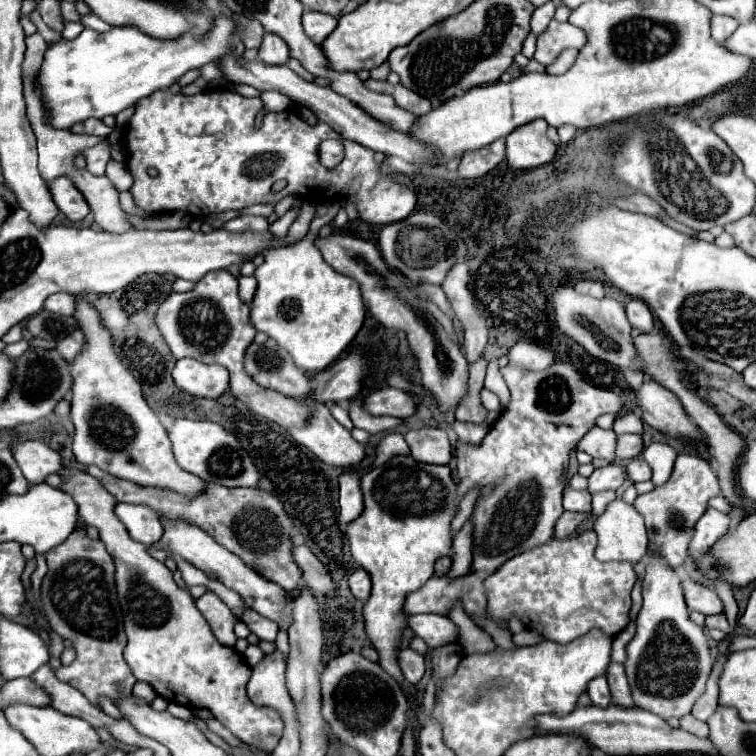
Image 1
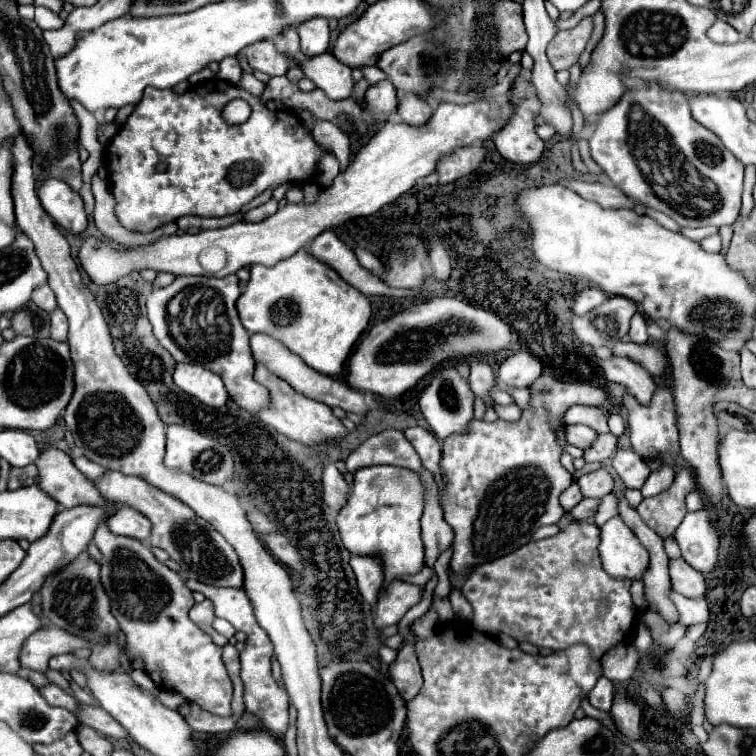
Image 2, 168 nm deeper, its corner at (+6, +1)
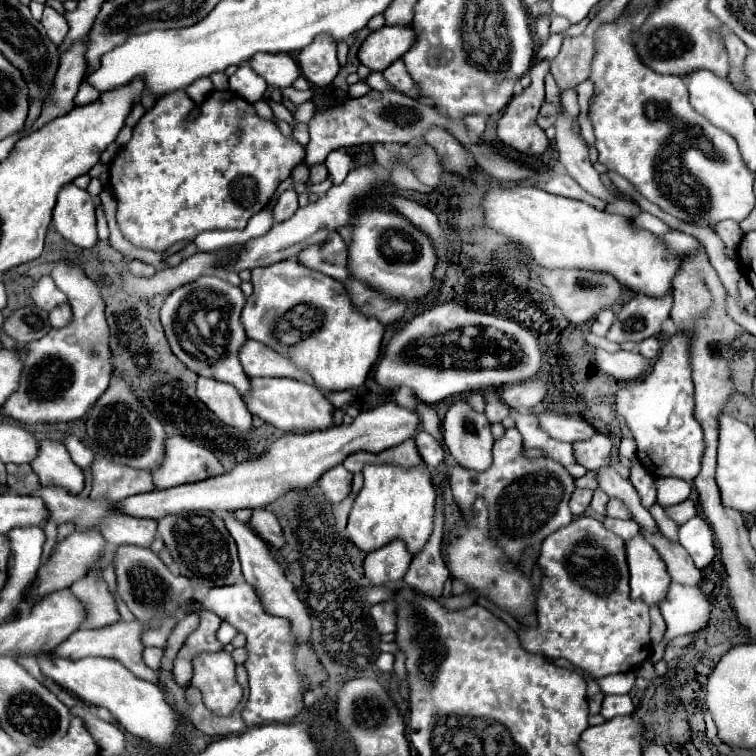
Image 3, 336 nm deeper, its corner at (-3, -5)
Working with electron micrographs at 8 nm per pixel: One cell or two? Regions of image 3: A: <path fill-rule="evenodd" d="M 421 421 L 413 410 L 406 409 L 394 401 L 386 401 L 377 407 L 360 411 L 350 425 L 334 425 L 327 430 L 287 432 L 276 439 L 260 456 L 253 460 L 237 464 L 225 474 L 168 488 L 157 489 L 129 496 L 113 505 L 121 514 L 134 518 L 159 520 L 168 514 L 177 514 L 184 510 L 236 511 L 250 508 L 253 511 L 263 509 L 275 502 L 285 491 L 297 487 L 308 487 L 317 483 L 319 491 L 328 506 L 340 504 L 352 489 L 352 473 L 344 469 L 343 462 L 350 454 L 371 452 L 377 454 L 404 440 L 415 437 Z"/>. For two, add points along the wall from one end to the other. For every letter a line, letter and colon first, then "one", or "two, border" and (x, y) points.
A: two, border (342, 464), (340, 463), (328, 469), (317, 482)

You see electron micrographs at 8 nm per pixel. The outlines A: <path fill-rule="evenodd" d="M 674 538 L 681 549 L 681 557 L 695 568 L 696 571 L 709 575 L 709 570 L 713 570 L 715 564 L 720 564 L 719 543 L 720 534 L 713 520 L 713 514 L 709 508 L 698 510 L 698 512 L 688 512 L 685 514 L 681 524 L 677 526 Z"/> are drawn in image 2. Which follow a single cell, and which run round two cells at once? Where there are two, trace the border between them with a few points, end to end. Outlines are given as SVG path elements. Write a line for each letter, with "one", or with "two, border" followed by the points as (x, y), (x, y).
A: one

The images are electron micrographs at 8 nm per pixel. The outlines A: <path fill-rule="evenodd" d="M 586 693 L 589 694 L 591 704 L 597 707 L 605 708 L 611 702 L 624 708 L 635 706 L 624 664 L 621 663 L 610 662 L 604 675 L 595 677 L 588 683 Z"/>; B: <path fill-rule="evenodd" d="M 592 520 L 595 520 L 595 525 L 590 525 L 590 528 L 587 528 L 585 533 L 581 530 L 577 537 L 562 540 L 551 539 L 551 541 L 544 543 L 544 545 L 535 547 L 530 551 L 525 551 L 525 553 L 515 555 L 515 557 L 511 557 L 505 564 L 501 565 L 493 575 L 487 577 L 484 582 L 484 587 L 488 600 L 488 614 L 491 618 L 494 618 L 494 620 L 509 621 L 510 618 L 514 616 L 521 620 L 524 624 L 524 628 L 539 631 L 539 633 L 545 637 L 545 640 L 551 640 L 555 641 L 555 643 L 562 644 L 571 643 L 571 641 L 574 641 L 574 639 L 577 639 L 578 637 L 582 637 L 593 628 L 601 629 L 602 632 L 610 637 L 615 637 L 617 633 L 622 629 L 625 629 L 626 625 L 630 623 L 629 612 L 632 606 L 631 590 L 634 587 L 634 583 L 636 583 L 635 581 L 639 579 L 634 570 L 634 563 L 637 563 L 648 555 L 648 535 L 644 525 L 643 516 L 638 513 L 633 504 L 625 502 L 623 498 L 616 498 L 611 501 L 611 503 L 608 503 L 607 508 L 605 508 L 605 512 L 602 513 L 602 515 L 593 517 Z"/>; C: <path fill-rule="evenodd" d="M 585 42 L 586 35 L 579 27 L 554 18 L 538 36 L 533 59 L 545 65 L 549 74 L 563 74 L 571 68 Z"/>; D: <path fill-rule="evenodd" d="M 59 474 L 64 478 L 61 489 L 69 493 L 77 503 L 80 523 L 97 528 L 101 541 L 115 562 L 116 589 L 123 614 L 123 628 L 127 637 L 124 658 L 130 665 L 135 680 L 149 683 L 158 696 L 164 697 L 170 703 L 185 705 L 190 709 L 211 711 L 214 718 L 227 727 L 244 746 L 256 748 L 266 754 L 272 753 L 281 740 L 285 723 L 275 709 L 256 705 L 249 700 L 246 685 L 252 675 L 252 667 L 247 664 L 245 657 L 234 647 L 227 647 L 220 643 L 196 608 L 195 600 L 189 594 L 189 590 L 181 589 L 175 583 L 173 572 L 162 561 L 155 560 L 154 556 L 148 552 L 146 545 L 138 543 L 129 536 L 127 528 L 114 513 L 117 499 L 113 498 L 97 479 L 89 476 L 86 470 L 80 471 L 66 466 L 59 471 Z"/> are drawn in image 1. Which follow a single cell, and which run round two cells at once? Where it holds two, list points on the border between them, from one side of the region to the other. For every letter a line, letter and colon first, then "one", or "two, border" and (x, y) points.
A: two, border (603, 676), (606, 678), (612, 701)
B: two, border (589, 528), (597, 538), (594, 550), (596, 558), (601, 561), (624, 560), (633, 564)
C: two, border (577, 50), (573, 47), (565, 48), (546, 66)
D: one

